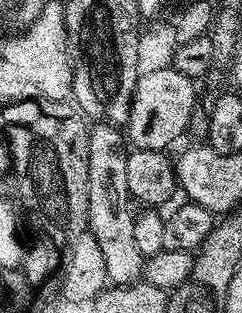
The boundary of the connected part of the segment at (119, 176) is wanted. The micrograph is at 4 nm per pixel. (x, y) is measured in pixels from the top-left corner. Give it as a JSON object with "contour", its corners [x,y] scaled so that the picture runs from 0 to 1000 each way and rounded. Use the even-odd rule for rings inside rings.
{"contour":[[[384,390],[360,447],[364,744],[393,754],[426,802],[450,901],[533,914],[583,888],[591,827],[558,780],[558,671],[525,601],[525,441],[488,406],[438,390]]]}

